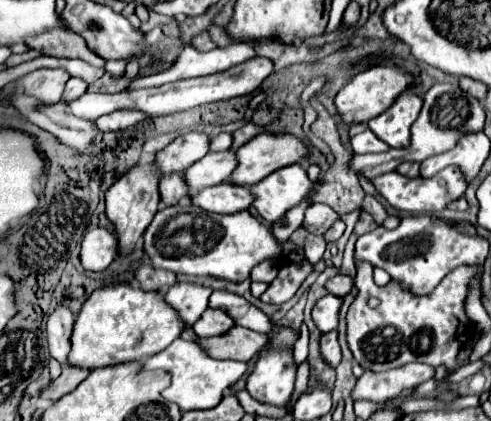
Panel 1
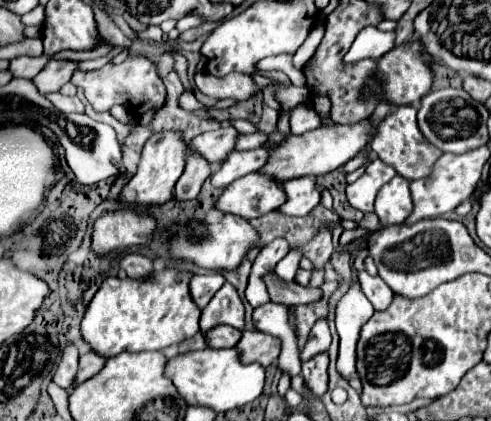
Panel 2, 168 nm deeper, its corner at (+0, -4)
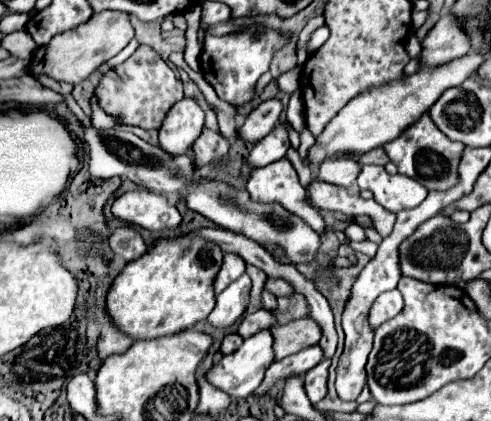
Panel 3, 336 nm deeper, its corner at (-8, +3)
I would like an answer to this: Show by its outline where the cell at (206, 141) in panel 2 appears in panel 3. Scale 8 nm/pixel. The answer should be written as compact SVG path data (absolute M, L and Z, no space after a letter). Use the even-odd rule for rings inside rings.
M266 100L262 102L256 110L252 110L246 118L246 122L242 126L238 126L238 140L244 140L244 142L258 142L262 140L268 132L272 132L272 128L276 126L276 120L282 112L282 104L280 100Z

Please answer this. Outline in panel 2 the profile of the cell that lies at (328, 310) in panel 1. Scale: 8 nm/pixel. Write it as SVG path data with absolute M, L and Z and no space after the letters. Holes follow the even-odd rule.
M326 319L316 321L316 325L312 327L312 331L310 331L310 335L308 335L308 341L306 341L304 349L300 351L300 361L304 363L304 361L312 359L314 355L328 351L330 341L332 341L332 337L330 337L330 331L328 331L328 323L326 323Z

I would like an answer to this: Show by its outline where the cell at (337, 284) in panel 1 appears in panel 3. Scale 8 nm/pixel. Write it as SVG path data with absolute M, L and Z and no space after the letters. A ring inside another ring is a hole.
M270 278L266 288L270 292L276 292L276 296L292 296L294 294L294 286L284 278Z

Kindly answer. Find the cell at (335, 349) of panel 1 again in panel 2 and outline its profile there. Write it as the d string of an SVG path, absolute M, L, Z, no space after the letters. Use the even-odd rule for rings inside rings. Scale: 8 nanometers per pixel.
M328 353L316 355L316 359L310 359L308 363L302 363L302 377L304 385L316 395L322 397L328 389Z

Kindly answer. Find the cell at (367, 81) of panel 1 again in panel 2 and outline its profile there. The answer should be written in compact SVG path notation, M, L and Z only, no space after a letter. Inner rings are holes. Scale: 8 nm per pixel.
M412 37L410 43L398 45L382 59L378 59L378 77L380 77L380 87L384 87L384 99L396 105L412 105L430 91L434 71L424 59L424 45Z

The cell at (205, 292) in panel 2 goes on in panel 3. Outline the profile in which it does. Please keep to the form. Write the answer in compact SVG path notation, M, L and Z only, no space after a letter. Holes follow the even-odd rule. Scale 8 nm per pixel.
M226 254L224 262L220 266L220 272L214 280L214 294L220 294L230 282L238 280L246 270L246 262L238 254Z

